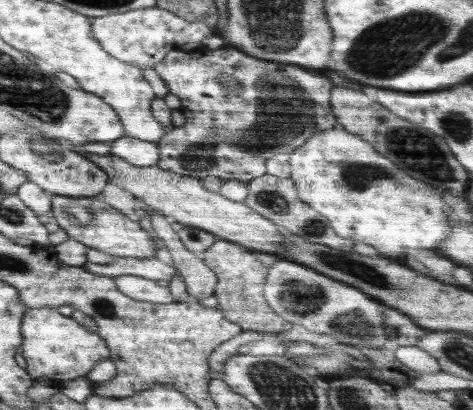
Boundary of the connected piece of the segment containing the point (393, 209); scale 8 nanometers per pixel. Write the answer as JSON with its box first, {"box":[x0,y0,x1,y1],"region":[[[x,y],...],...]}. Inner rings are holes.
{"box":[289,129,454,258],"region":[[[331,129],[331,130],[328,130],[328,131],[324,131],[324,132],[318,132],[318,133],[316,133],[316,134],[313,134],[313,135],[312,135],[312,136],[311,136],[311,137],[308,137],[308,140],[307,140],[307,141],[306,141],[306,142],[305,142],[305,143],[304,143],[304,144],[301,144],[301,145],[300,145],[300,146],[299,146],[299,147],[298,147],[298,148],[296,148],[296,150],[294,150],[294,151],[292,151],[292,152],[291,152],[291,153],[290,153],[290,154],[289,154],[289,165],[290,165],[290,168],[291,168],[291,179],[292,179],[292,180],[293,180],[293,181],[294,181],[294,184],[295,184],[295,189],[296,189],[296,190],[297,190],[297,195],[298,195],[298,198],[299,198],[299,199],[300,199],[300,200],[301,200],[301,201],[302,201],[302,202],[305,202],[305,203],[308,203],[308,204],[309,204],[309,205],[310,205],[310,206],[311,206],[311,207],[312,207],[312,208],[313,208],[313,209],[314,209],[314,210],[316,210],[316,212],[319,212],[319,213],[320,213],[320,214],[321,214],[321,215],[322,215],[322,216],[324,216],[324,218],[327,218],[327,219],[328,219],[328,220],[330,220],[330,224],[332,224],[332,228],[334,228],[334,232],[336,232],[336,234],[338,234],[338,236],[344,236],[344,238],[350,238],[350,240],[354,240],[354,242],[364,242],[364,244],[370,244],[370,246],[374,246],[374,248],[376,248],[376,250],[377,250],[377,251],[378,251],[378,252],[379,252],[379,254],[380,254],[380,255],[383,255],[383,256],[384,256],[384,257],[389,257],[389,258],[394,258],[394,256],[402,256],[402,254],[406,254],[406,256],[408,256],[408,254],[409,254],[409,252],[410,252],[410,251],[412,251],[412,250],[416,250],[416,249],[418,249],[418,248],[420,248],[420,249],[430,249],[430,250],[433,250],[433,249],[434,249],[434,248],[436,248],[436,247],[439,247],[439,246],[440,246],[440,245],[441,245],[441,244],[442,244],[442,241],[443,241],[443,240],[444,240],[444,239],[445,239],[445,238],[447,238],[447,236],[449,236],[449,234],[450,234],[450,233],[451,233],[451,222],[450,222],[450,221],[449,221],[449,218],[451,218],[451,217],[453,217],[453,215],[454,215],[454,214],[453,214],[453,213],[452,213],[452,212],[451,212],[451,211],[450,211],[450,209],[449,209],[449,207],[448,207],[448,206],[447,206],[447,205],[446,205],[446,201],[445,201],[445,200],[443,200],[443,199],[442,199],[442,194],[440,194],[440,191],[443,191],[443,190],[438,190],[438,191],[439,191],[439,193],[436,193],[436,191],[437,191],[437,190],[434,190],[434,186],[432,186],[432,184],[428,184],[428,182],[420,182],[420,180],[416,180],[416,178],[412,178],[412,176],[408,176],[408,174],[404,174],[404,172],[402,172],[402,170],[400,170],[400,168],[396,168],[396,164],[392,164],[392,162],[390,162],[390,160],[388,160],[388,158],[386,158],[386,157],[385,157],[385,156],[384,156],[384,155],[381,155],[381,154],[380,154],[380,153],[379,153],[379,152],[378,152],[378,151],[377,151],[377,150],[376,150],[376,149],[375,149],[375,148],[374,148],[374,147],[373,147],[373,145],[371,145],[371,144],[370,144],[370,143],[369,143],[369,142],[366,142],[366,141],[365,141],[365,140],[364,140],[364,139],[363,139],[363,138],[362,138],[362,137],[359,137],[359,136],[358,136],[358,135],[355,135],[355,134],[350,134],[350,132],[347,132],[347,131],[346,131],[346,130],[343,130],[343,129]]]}

